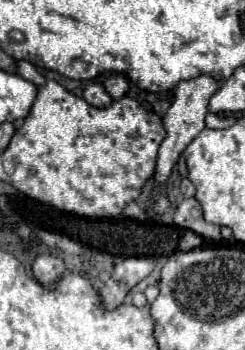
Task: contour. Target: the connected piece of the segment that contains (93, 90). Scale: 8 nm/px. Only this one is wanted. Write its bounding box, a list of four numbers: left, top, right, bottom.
[84,82,112,108]

